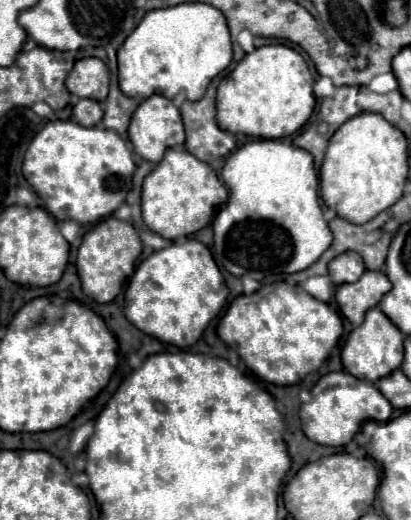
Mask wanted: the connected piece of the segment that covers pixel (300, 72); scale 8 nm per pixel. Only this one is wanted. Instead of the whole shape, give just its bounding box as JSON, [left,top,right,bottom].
[216,45,316,139]

